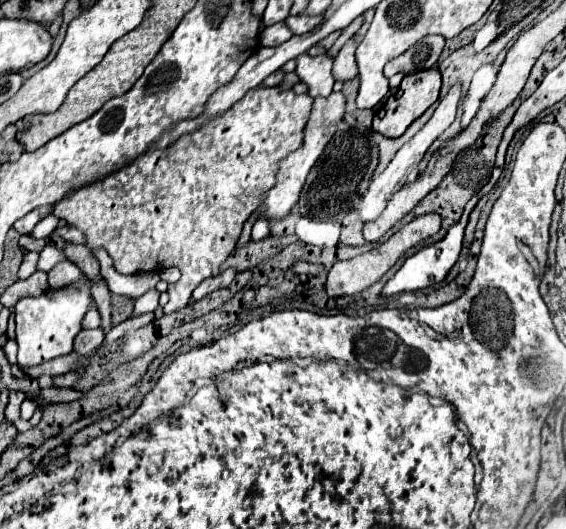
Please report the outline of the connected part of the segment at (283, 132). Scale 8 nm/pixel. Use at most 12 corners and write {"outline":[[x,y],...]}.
{"outline":[[256,87],[52,215],[122,275],[220,273],[310,95]]}

